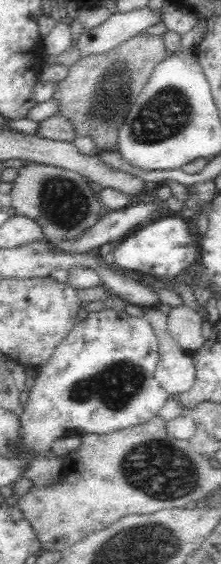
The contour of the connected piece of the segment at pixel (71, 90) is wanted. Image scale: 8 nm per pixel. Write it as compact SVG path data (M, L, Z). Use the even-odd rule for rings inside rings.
M140 33L107 54L80 58L68 68L65 78L54 86L50 99L55 99L57 108L53 115L67 118L75 129L75 138L91 138L99 153L117 150L118 132L130 106L147 84L155 66L167 59L168 54L161 35Z

